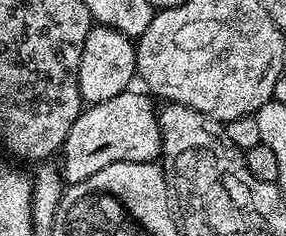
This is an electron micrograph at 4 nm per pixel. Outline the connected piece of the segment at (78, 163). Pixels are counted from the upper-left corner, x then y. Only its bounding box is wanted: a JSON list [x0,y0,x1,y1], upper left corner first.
[60,91,161,185]

